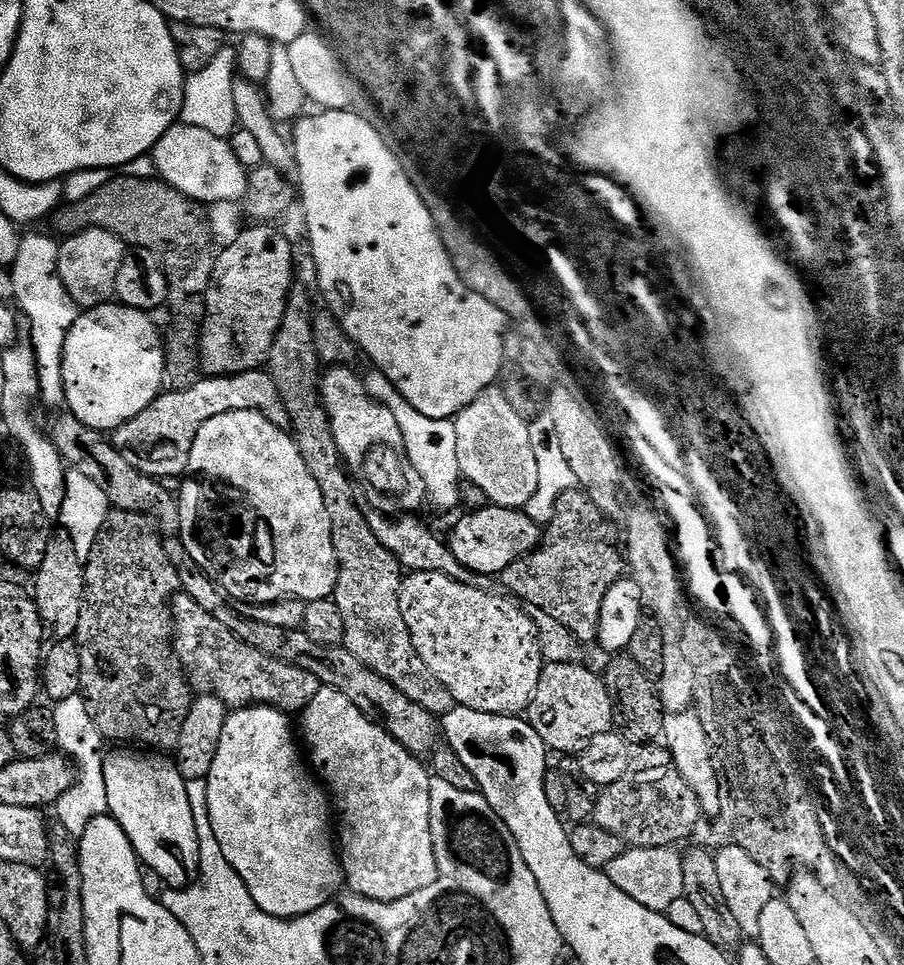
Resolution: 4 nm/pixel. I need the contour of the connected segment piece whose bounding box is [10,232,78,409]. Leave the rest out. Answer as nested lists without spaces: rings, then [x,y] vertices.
[[[32,232],[21,235],[18,258],[14,258],[10,269],[14,282],[15,307],[24,311],[28,319],[30,343],[38,366],[39,403],[48,408],[63,409],[66,405],[66,386],[62,382],[62,354],[66,346],[66,334],[74,326],[78,309],[74,298],[66,290],[58,274],[58,254],[60,244],[48,236]]]

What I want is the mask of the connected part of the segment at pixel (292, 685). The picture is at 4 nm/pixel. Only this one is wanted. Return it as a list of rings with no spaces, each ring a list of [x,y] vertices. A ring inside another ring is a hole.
[[[177,594],[173,596],[170,607],[176,657],[182,662],[193,693],[216,696],[232,710],[267,704],[280,712],[300,714],[306,706],[310,706],[310,702],[314,702],[314,694],[318,694],[321,688],[314,674],[306,674],[306,670],[298,670],[298,666],[278,662],[278,658],[270,658],[254,650],[254,646],[246,646],[246,642],[230,634],[218,618],[206,614],[194,598]]]

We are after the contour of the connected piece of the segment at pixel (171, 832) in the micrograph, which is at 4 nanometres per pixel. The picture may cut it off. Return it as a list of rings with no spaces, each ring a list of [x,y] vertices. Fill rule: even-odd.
[[[128,746],[119,750],[121,752],[109,751],[104,758],[108,811],[112,819],[118,822],[118,826],[126,830],[126,838],[130,838],[143,867],[154,870],[154,874],[158,874],[158,878],[162,878],[169,889],[187,888],[200,874],[200,843],[198,830],[194,826],[194,810],[190,810],[188,781],[182,778],[175,763],[167,755],[133,750]]]

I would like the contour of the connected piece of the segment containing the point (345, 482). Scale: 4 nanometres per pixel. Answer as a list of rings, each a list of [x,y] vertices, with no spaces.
[[[300,286],[293,287],[286,302],[282,326],[268,355],[266,371],[274,378],[274,386],[278,386],[278,394],[286,406],[291,435],[302,454],[302,462],[306,462],[310,474],[314,474],[318,482],[318,490],[322,490],[326,510],[330,514],[334,550],[338,558],[334,599],[338,610],[342,610],[342,622],[346,622],[342,647],[350,650],[350,654],[354,654],[362,666],[398,686],[398,690],[402,690],[410,702],[418,702],[418,706],[442,718],[454,707],[454,701],[450,690],[446,690],[446,686],[442,686],[442,682],[430,674],[426,662],[422,662],[422,658],[418,658],[418,650],[414,650],[410,630],[402,618],[400,563],[394,554],[390,554],[390,550],[386,550],[386,546],[382,546],[382,542],[378,542],[378,538],[374,538],[374,530],[370,530],[365,509],[356,505],[358,492],[354,481],[342,467],[330,418],[324,409],[324,399],[320,397],[322,365],[318,350],[314,350],[313,315],[311,294]]]

